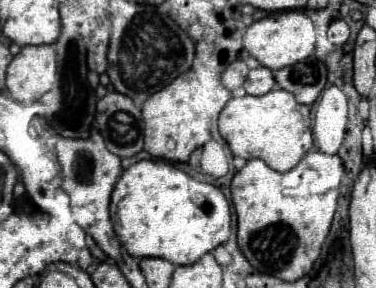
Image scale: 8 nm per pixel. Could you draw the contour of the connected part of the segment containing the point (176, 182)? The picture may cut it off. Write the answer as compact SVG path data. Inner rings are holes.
M141 159L127 167L113 191L111 219L115 231L133 257L161 257L173 265L191 265L205 253L211 253L219 245L225 245L231 235L231 205L223 191L213 183L203 183L187 175L174 163L161 159Z

